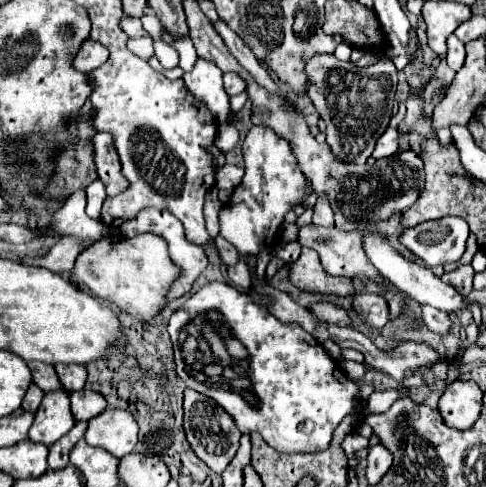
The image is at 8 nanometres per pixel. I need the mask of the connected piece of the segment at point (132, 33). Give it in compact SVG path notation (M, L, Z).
M123 17L121 19L121 27L125 29L129 39L143 35L143 27L141 27L141 19L139 17Z

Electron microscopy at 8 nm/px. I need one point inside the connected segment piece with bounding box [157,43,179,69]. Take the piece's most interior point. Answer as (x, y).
(171, 59)

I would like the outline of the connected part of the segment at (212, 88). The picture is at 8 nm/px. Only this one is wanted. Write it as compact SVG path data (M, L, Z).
M197 59L193 71L183 75L187 89L199 101L207 103L211 115L215 115L219 125L227 125L229 119L233 117L233 111L229 105L229 97L225 95L221 77L223 73L219 71L219 67L215 67L215 63L209 63L205 59Z

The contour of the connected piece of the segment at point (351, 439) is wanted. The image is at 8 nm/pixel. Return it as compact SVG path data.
M357 431L351 433L347 439L343 439L343 449L345 449L347 459L351 461L351 465L355 465L355 457L353 457L355 451L359 451L363 447L367 447L367 439L363 439Z

